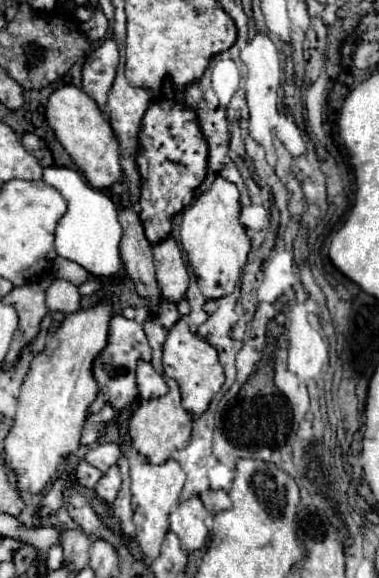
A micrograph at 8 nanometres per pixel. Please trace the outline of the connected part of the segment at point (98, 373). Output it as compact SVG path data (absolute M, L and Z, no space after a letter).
M115 314L109 324L109 344L93 364L93 374L99 384L99 396L91 404L89 412L99 412L105 402L111 402L117 410L121 410L137 398L137 384L135 384L137 360L145 360L145 362L151 360L151 348L147 344L143 326L135 320L127 320L121 314Z

